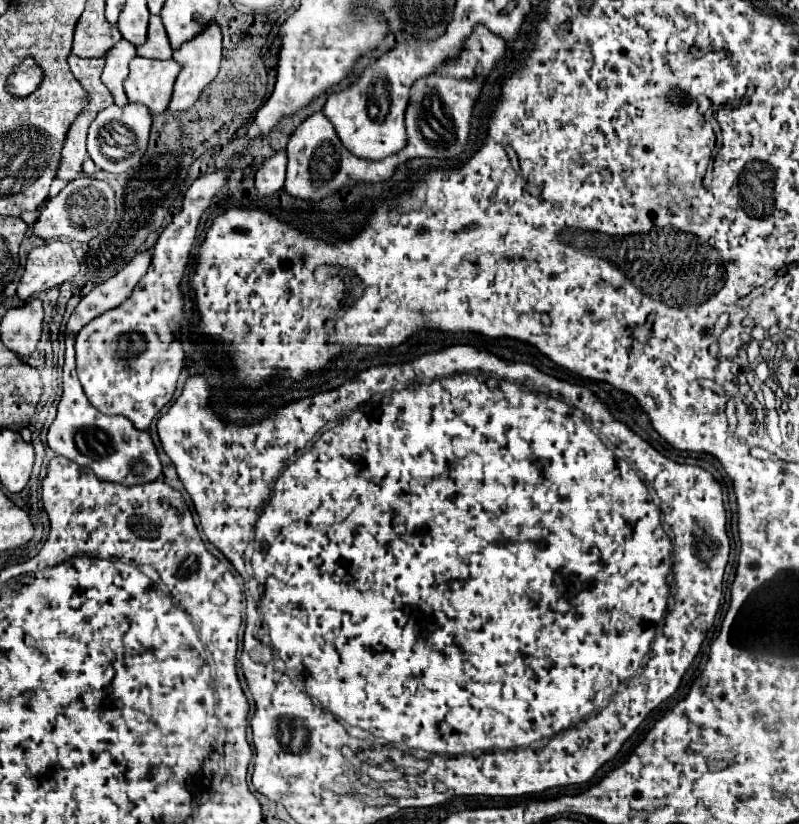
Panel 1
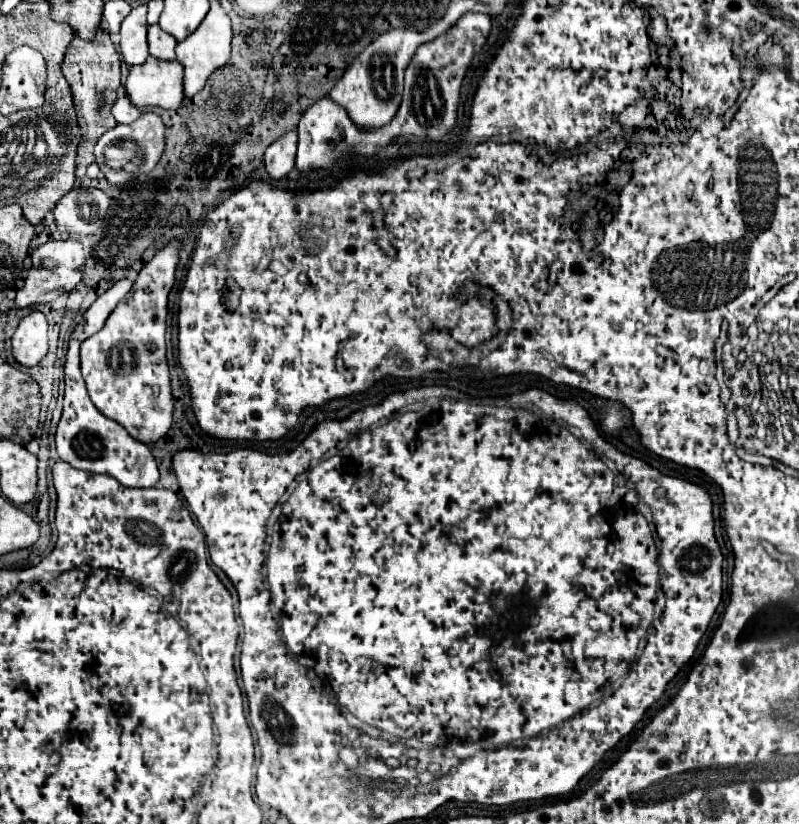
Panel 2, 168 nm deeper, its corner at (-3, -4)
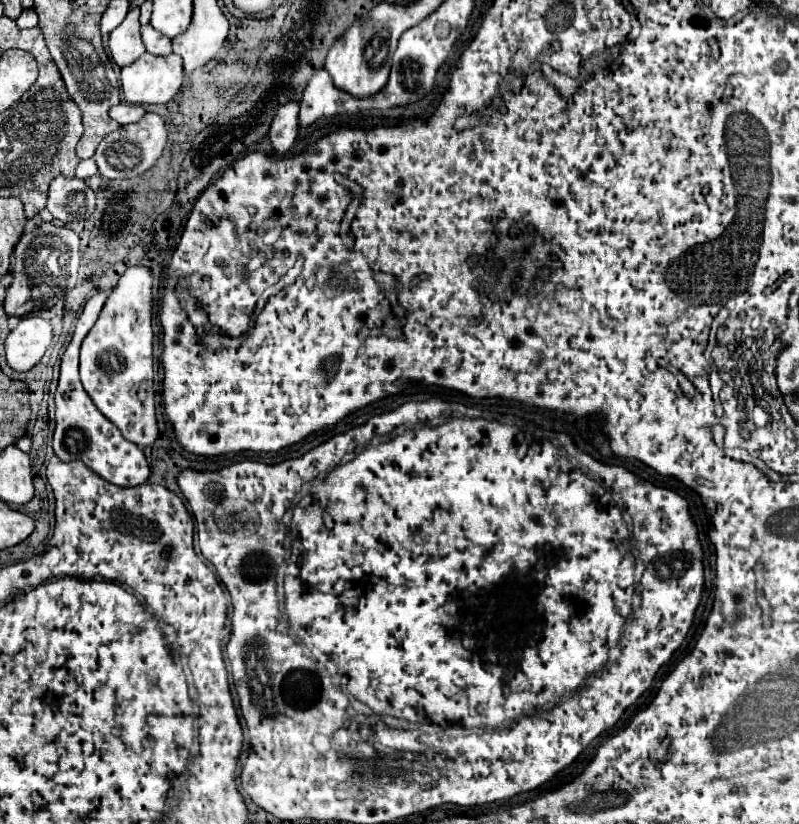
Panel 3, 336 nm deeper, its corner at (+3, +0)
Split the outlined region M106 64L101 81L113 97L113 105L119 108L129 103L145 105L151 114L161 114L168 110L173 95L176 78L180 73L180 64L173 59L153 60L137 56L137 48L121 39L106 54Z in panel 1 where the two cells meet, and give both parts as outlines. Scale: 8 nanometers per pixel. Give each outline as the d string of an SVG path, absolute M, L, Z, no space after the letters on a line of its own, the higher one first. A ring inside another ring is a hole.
M124 38L105 54L106 64L101 81L110 91L113 105L117 105L119 108L129 105L123 84L129 72L129 63L136 56L137 48L135 45L129 44Z
M132 58L123 88L129 103L145 105L151 114L168 110L180 64L173 59Z

